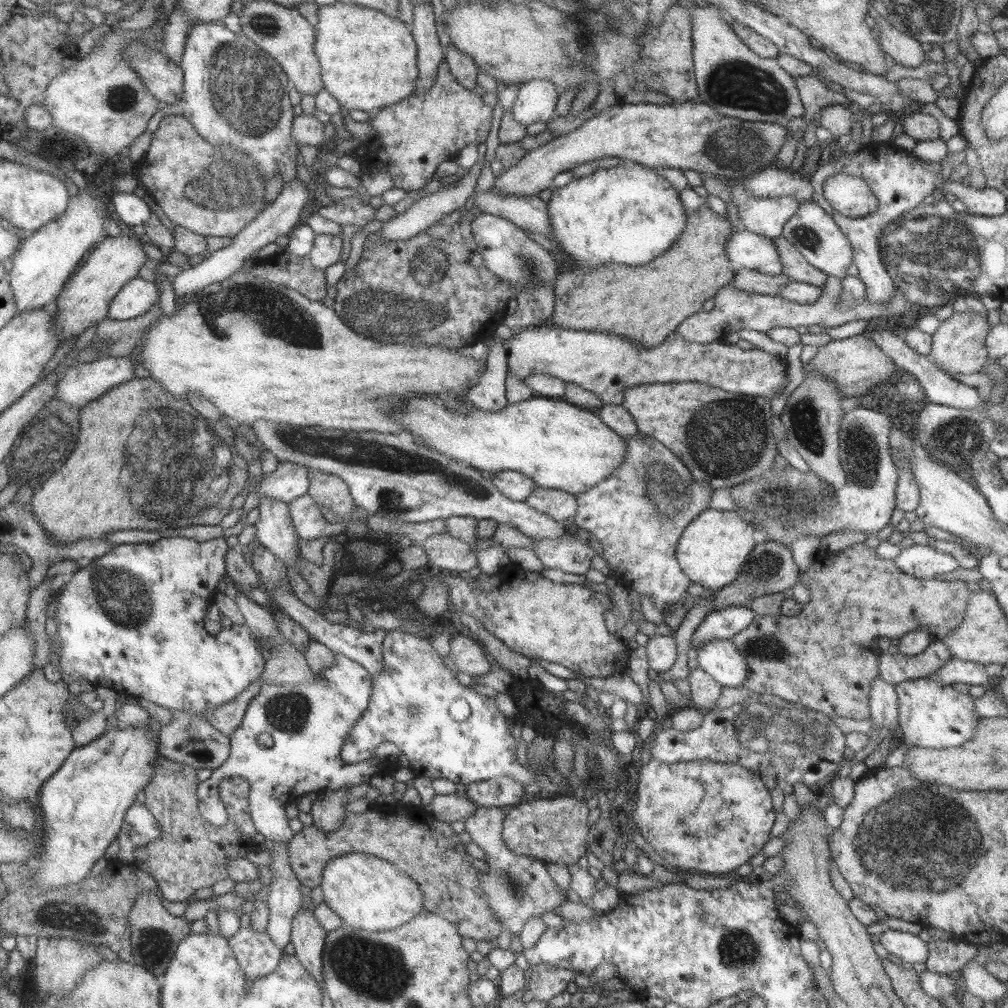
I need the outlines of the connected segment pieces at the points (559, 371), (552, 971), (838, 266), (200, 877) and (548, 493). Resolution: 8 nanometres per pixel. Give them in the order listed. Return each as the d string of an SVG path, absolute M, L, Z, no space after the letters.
M549 322L525 328L520 332L513 333L511 338L502 340L502 348L507 355L507 371L511 376L523 381L535 374L547 374L559 378L565 383L579 386L597 395L597 399L601 399L603 404L610 405L620 405L623 400L623 391L635 386L635 384L655 383L706 383L708 386L719 388L725 392L773 399L777 393L781 393L782 386L784 386L787 368L785 359L767 354L758 347L751 347L753 348L751 350L741 350L737 345L719 344L719 342L706 344L688 342L674 331L663 340L662 344L654 348L643 349L619 336L558 328Z
M535 964L527 970L525 990L531 992L533 999L547 1003L553 996L565 991L567 983L573 980L576 974L576 971L551 964Z
M803 201L782 226L781 236L796 248L797 252L812 266L829 276L842 279L847 267L853 263L853 250L845 234L835 221L817 203Z
M157 757L153 761L151 778L143 789L146 794L144 804L155 818L160 828L160 836L158 840L143 846L147 851L147 859L140 862L147 867L149 874L158 884L162 898L171 902L190 900L195 890L225 880L228 878L228 861L244 858L247 853L259 852L261 849L257 842L253 841L257 832L250 818L250 785L237 778L229 782L227 816L222 816L218 825L212 826L196 809L196 789L199 783L195 772L196 770L187 764Z
M535 486L531 494L523 501L531 508L537 509L549 518L560 522L569 516L574 516L576 510L576 495L540 486Z

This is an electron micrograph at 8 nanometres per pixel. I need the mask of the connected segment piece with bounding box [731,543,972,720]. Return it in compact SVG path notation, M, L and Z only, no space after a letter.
M853 543L849 547L845 547L839 551L823 555L819 554L813 560L813 563L809 565L809 568L805 569L805 571L800 571L798 582L807 588L810 600L802 605L802 609L797 615L790 617L781 614L776 616L755 615L753 620L743 630L740 630L731 637L731 642L735 644L737 652L743 656L743 660L747 664L747 675L745 675L741 687L745 688L745 690L751 690L752 694L770 694L790 703L799 703L811 711L820 712L823 716L837 716L853 720L870 718L868 703L869 686L871 686L871 680L875 680L879 676L879 673L877 673L877 656L881 653L881 650L875 646L875 640L877 638L900 639L905 633L915 629L925 629L925 631L929 632L929 635L935 635L940 639L961 623L961 619L965 615L965 609L967 609L967 601L969 601L972 594L966 588L965 580L942 581L933 578L921 579L909 576L901 572L892 559L880 559L875 555L875 549L865 546L863 543Z

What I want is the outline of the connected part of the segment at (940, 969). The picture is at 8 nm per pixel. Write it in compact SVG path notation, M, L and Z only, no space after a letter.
M929 940L927 945L927 958L923 960L926 970L939 974L951 974L961 971L961 968L977 955L979 946L952 940Z

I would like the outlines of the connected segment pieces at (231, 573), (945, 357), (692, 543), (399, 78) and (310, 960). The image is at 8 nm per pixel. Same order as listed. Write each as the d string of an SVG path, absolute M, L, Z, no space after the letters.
M230 548L223 552L226 578L232 579L239 592L248 594L252 588L259 587L259 581L252 564L245 562L242 552L237 548Z
M953 312L951 317L943 322L932 335L932 346L929 358L936 368L950 377L955 374L968 375L977 373L987 360L985 349L985 338L989 333L990 327L985 317L974 313L958 314Z
M705 508L681 532L675 546L675 558L691 583L717 591L738 578L743 562L756 545L751 537L753 532L755 527L737 515L735 509L722 511Z
M337 1L319 5L317 20L313 52L319 62L323 88L340 106L347 111L360 110L373 114L410 96L417 80L416 44L405 23L372 8Z
M297 910L291 922L290 942L293 944L294 955L299 964L317 980L317 986L323 987L323 973L321 973L321 950L326 933L317 924L313 912L310 910Z

